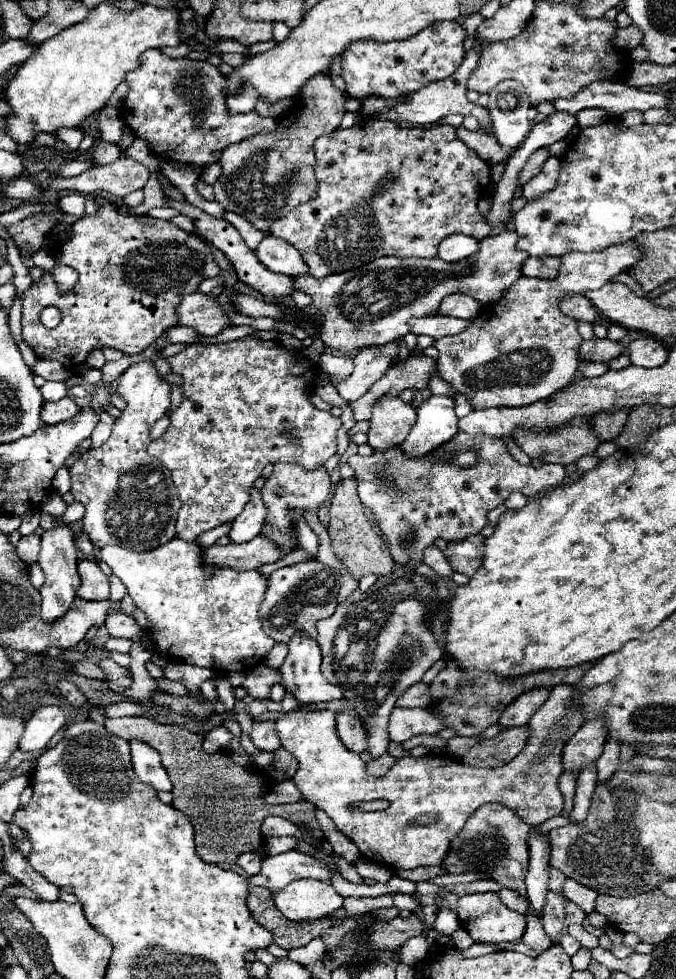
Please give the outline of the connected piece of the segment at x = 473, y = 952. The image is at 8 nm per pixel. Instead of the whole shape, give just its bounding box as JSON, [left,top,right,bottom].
[459,944,497,958]

